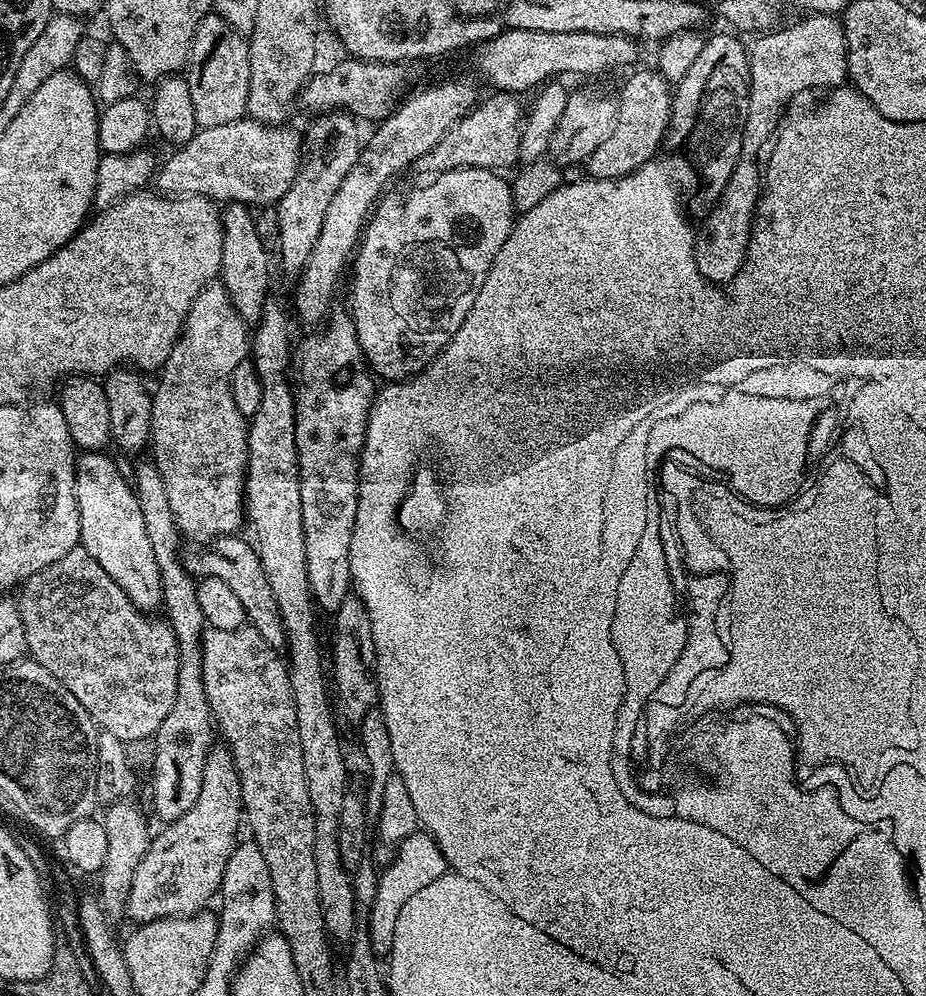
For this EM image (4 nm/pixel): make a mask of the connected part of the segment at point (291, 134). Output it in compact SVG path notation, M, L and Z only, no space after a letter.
M245 118L242 120L235 120L234 122L226 123L225 126L214 126L197 129L197 132L186 144L181 144L175 149L176 152L172 157L169 158L165 164L161 163L159 165L158 171L154 176L154 188L157 193L163 194L165 196L171 196L173 198L178 196L205 196L208 199L212 199L217 202L229 202L229 203L240 203L247 204L249 206L263 206L263 205L273 205L279 203L279 200L293 184L293 178L297 174L297 170L300 168L300 161L302 159L302 138L298 132L294 132L292 129L288 128L287 125L269 125L260 124L258 121Z

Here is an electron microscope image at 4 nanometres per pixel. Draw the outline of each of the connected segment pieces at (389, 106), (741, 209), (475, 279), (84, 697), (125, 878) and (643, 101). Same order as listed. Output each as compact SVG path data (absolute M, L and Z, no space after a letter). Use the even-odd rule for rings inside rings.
M344 58L341 64L336 64L333 68L326 69L325 72L317 71L308 77L308 81L300 90L299 107L304 107L306 111L312 112L311 114L339 110L349 112L351 116L357 117L361 121L379 122L385 120L390 113L400 107L409 91L408 68L409 65L404 62L387 64L373 60Z
M742 158L736 163L734 174L730 174L730 182L726 182L724 193L720 195L720 199L710 210L710 214L703 217L700 232L695 233L696 242L696 265L698 270L705 274L713 274L712 272L728 272L734 274L744 265L744 259L748 253L748 240L752 236L752 225L754 217L757 215L756 199L762 196L762 184L760 188L760 168L754 161L748 158Z
M455 168L449 172L437 172L429 179L432 180L429 184L420 184L417 188L410 189L409 192L389 191L372 209L364 225L354 259L350 264L350 274L352 270L350 311L356 337L362 346L364 356L369 362L371 371L381 381L399 382L411 380L413 376L417 376L448 345L448 340L456 333L458 326L462 326L466 314L470 314L470 306L474 306L474 298L478 298L478 290L482 290L482 282L502 246L502 242L506 242L506 238L512 232L514 217L518 212L515 202L512 200L511 183L507 179L504 181L500 176L503 175L499 171L490 168Z
M79 546L70 550L70 554L58 558L58 562L50 562L50 566L35 572L29 580L24 581L19 592L18 603L22 614L22 627L26 630L28 656L42 666L46 666L46 670L50 670L50 674L54 674L54 678L58 678L58 682L62 682L62 686L66 686L66 690L70 690L70 694L74 694L74 698L78 698L78 702L86 706L92 721L103 731L118 734L118 738L122 738L125 742L144 740L147 736L148 739L155 737L166 714L170 714L170 706L174 706L174 694L178 686L178 642L167 619L152 620L156 618L136 608L134 602L130 602L130 598L122 594L122 586L118 586L118 582L114 582L114 578L110 578L110 574L106 574L106 570L102 570L102 566L98 566L98 562L94 562L94 558L90 558L90 554L86 554L86 550Z
M129 798L115 800L113 804L103 809L102 819L106 830L106 862L102 862L98 873L100 879L100 893L98 899L105 912L115 914L123 913L128 906L130 898L130 882L134 882L134 870L138 870L138 862L146 854L150 843L148 820L144 812Z
M651 67L636 72L620 88L616 109L616 125L610 138L590 154L586 161L587 175L594 180L617 180L649 163L665 143L668 123L672 117L673 89L659 70ZM652 71L652 72L651 72Z

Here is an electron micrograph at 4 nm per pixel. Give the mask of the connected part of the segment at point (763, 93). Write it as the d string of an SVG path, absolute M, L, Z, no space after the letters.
M808 14L797 24L781 26L755 37L750 44L750 97L748 116L744 120L742 153L756 156L773 143L786 109L799 92L807 88L824 88L848 80L848 47L843 23L836 16Z

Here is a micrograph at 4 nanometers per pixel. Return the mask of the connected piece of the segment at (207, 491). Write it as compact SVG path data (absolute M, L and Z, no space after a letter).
M213 282L207 284L203 290L198 294L198 298L194 298L194 302L190 306L188 311L188 317L184 319L184 326L181 331L180 336L176 340L176 345L170 350L170 354L166 358L163 368L159 369L158 376L160 376L160 381L157 382L156 388L154 384L154 391L152 392L152 439L150 441L150 452L153 452L156 457L154 457L154 463L156 469L162 474L162 482L166 482L166 494L170 497L170 506L174 509L174 518L176 519L176 524L180 528L181 533L185 537L188 536L192 539L192 542L207 542L215 538L215 536L230 536L241 531L240 523L245 523L246 511L245 511L245 472L248 469L248 427L249 421L242 415L238 410L238 406L234 406L234 397L230 394L230 378L234 374L234 366L238 366L238 362L249 359L250 356L250 328L245 320L238 314L238 310L234 308L234 302L230 300L230 294L224 289L223 283Z

